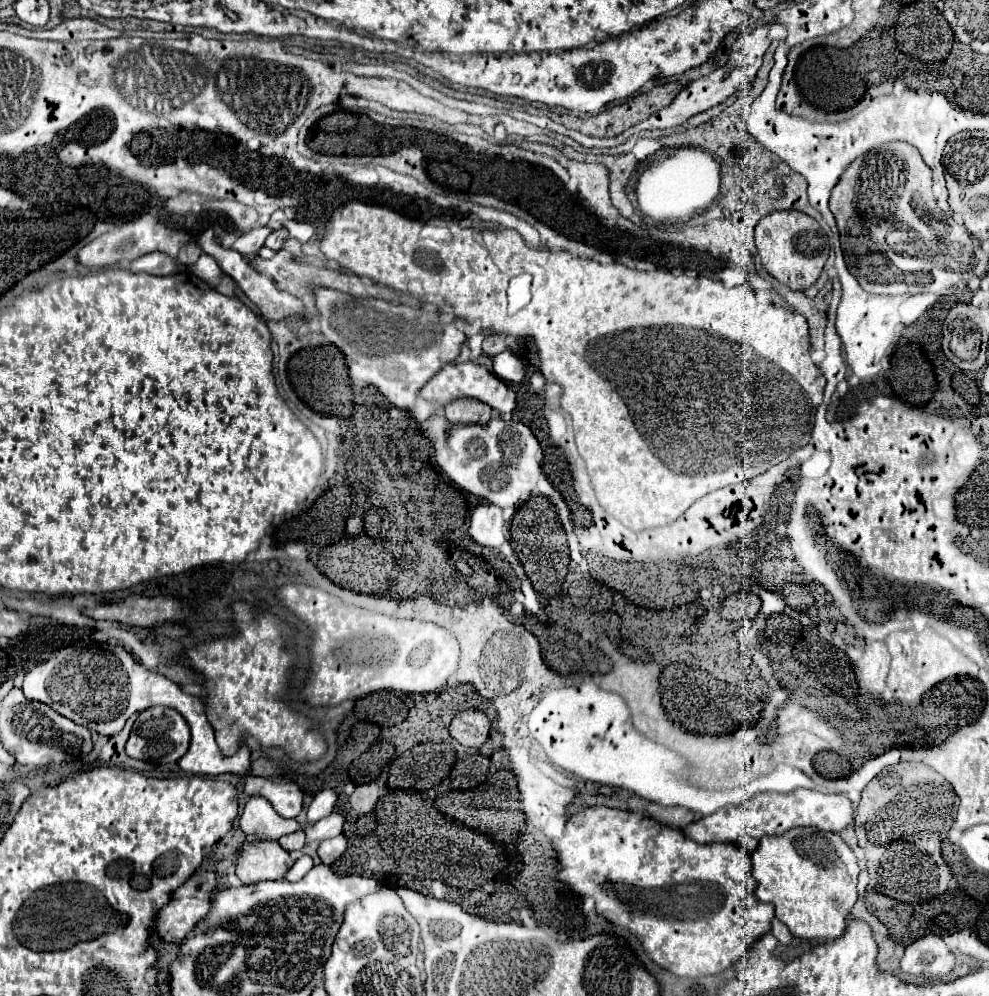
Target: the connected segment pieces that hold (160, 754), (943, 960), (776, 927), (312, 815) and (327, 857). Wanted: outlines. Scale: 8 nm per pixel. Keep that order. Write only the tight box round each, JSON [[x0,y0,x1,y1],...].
[[138,706,190,764],[900,934,954,980],[772,918,792,944],[307,788,336,824],[318,834,348,864]]

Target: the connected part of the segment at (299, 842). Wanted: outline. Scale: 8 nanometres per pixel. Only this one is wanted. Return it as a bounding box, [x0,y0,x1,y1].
[280,832,306,852]

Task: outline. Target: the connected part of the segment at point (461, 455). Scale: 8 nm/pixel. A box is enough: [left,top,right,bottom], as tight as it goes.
[424,414,554,509]

